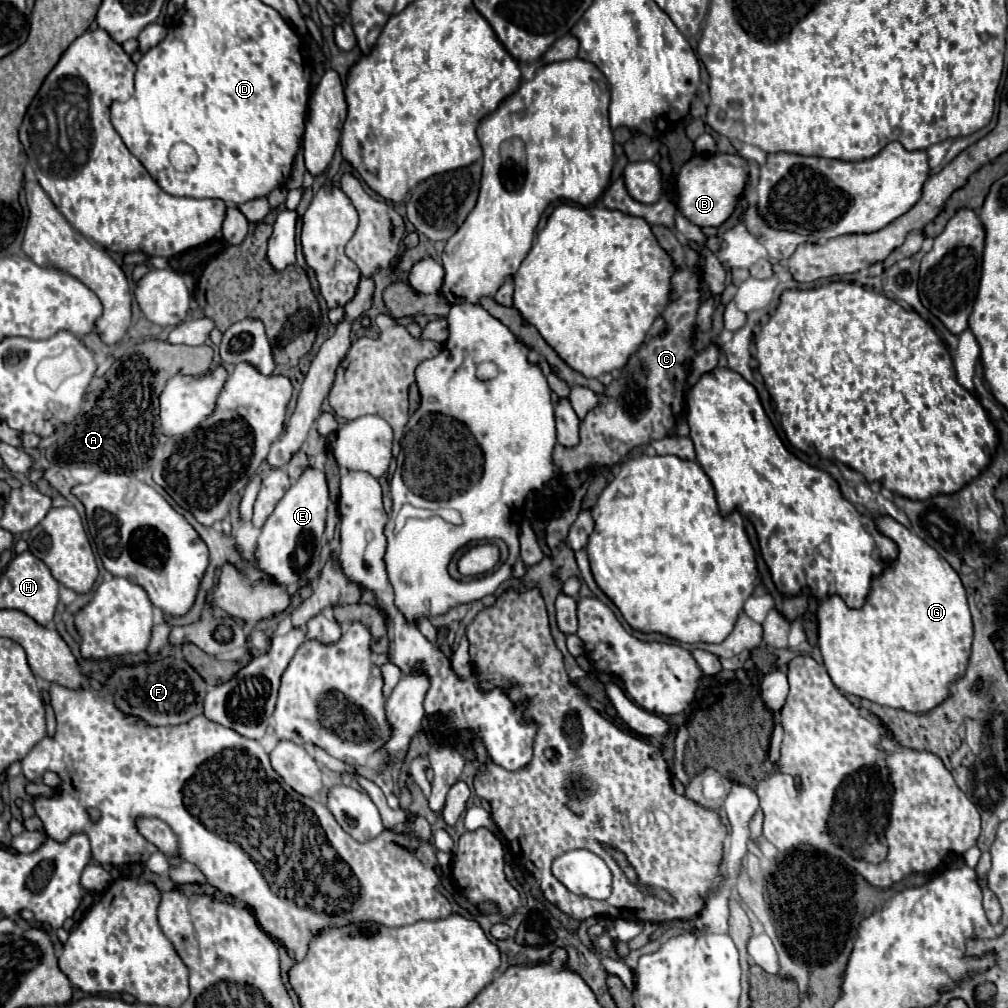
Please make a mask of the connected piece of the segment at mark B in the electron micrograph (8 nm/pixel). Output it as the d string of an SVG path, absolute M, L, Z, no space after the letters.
M696 155L678 173L678 211L698 227L720 227L734 211L736 199L748 179L748 163L738 155Z

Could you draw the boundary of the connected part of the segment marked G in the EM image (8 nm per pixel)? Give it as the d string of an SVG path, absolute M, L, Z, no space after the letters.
M876 517L878 529L896 541L900 555L896 563L874 579L872 591L862 609L848 609L846 603L832 595L818 605L818 647L832 683L850 695L874 701L884 707L902 709L912 715L928 715L952 697L950 687L964 677L972 653L972 615L966 591L958 573L934 551L924 539L910 533L892 517Z

